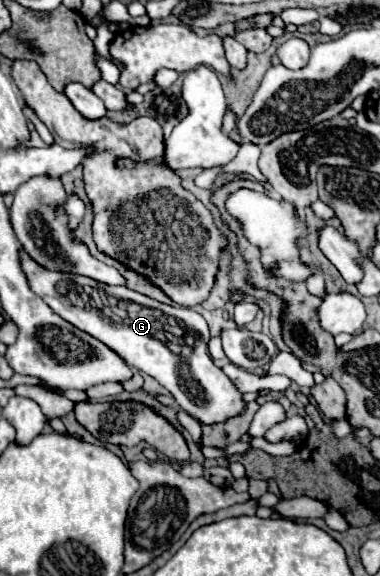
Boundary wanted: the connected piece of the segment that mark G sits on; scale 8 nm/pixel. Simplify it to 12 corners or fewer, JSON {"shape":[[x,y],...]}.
{"shape":[[47,271],[31,289],[65,321],[217,425],[243,393],[207,353],[205,319],[123,285]]}

